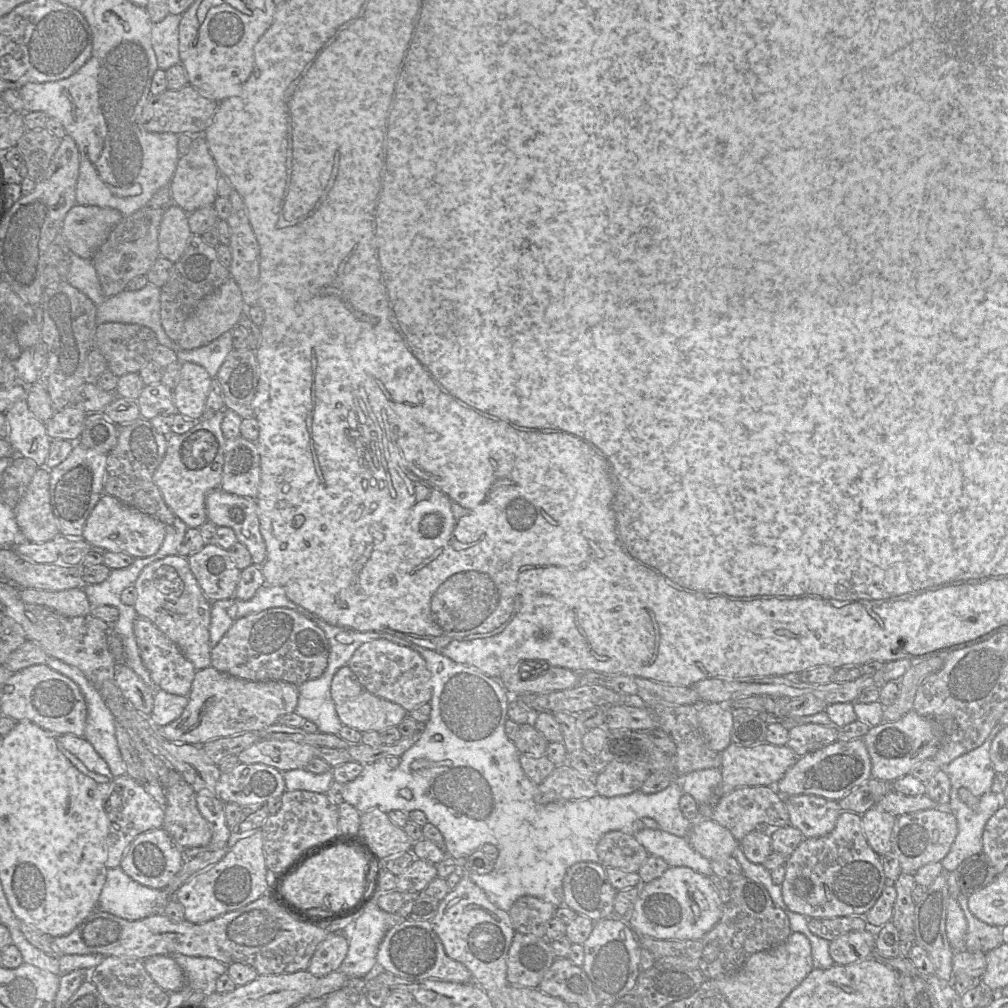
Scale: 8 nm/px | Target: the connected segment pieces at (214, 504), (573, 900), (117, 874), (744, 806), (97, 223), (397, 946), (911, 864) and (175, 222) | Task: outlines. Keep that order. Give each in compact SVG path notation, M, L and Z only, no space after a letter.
M222 489L211 491L205 501L208 521L217 527L230 527L234 530L238 542L244 544L249 550L252 564L262 565L267 558L266 543L260 531L258 507L255 499L245 498L225 492Z
M583 861L571 865L563 879L563 892L566 906L595 922L614 914L617 890L600 863Z
M118 866L107 869L96 909L135 921L163 913L170 898L164 889L150 888L132 880Z
M748 786L737 788L722 797L713 805L709 819L729 829L737 841L741 841L760 823L783 827L790 824L789 813L784 797L774 786Z
M76 203L66 213L60 232L73 253L91 259L122 217L114 208Z
M403 921L392 925L383 937L376 962L380 969L410 982L437 979L443 982L472 983L470 971L445 953L430 921Z
M927 809L897 816L891 843L892 851L899 859L901 871L914 874L924 865L941 862L948 854L957 833L957 819L948 809Z
M174 203L166 206L158 234L160 256L172 263L177 262L183 255L191 235L188 213Z

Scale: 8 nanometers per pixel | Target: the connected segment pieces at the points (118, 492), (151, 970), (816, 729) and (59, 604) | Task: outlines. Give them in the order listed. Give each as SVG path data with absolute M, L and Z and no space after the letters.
M142 417L118 426L117 445L107 454L103 480L104 493L114 496L122 503L157 518L165 524L173 523L176 516L153 482L153 474L166 453L168 436L157 432L151 422Z
M154 955L142 961L147 973L166 992L176 992L185 986L183 970L171 955Z
M817 723L792 726L789 729L789 746L798 756L818 750L838 741L838 728Z
M70 588L61 591L38 589L20 589L22 600L51 609L66 617L85 616L90 614L90 604L82 588Z

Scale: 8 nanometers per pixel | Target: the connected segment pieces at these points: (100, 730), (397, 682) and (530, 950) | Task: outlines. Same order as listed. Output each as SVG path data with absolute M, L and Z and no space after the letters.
M49 657L46 665L60 674L73 680L80 688L87 708L84 738L91 743L96 752L105 760L114 778L126 774L126 764L122 759L117 739L116 721L110 709L107 707L99 691L88 680L84 673L75 666L71 666L59 659Z
M389 640L362 644L347 664L368 692L402 706L410 712L432 699L432 676L426 661L416 651Z
M515 932L506 959L510 985L537 988L557 959L549 941Z

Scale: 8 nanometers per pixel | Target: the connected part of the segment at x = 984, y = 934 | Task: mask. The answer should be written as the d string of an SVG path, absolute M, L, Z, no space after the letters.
M960 894L957 898L967 920L968 930L965 940L965 949L986 953L1003 943L1002 927L991 926L976 918L968 908L968 896Z

